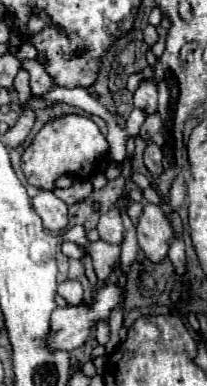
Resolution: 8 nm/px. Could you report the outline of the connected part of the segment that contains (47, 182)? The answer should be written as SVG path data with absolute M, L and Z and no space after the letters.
M68 115L50 121L48 125L42 127L42 131L34 137L34 141L26 147L26 153L22 155L22 171L30 185L52 191L56 177L64 173L76 177L92 175L98 169L102 157L106 155L106 149L108 143L92 119L80 115Z

